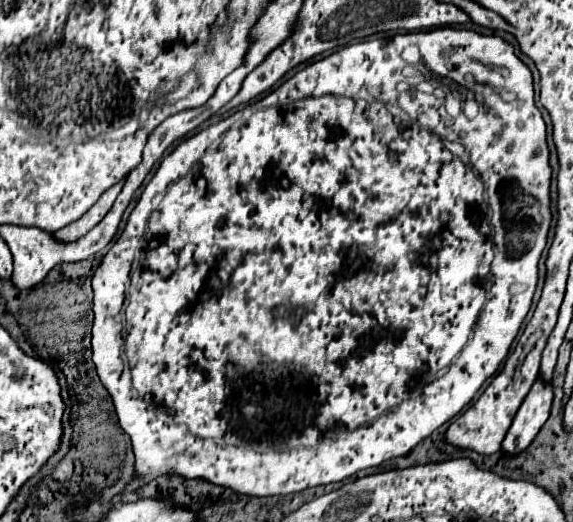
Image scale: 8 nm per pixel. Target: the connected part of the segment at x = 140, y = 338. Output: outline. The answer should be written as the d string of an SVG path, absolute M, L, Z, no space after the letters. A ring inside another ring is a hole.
M437 27L437 29L431 29L431 31L419 31L419 33L405 33L405 35L393 35L393 37L373 38L373 40L362 40L361 43L355 43L355 45L349 45L349 47L343 47L331 55L327 55L325 59L319 59L311 65L307 65L305 69L301 69L299 73L295 73L291 79L287 79L281 87L277 87L273 93L269 93L267 97L259 101L255 101L253 104L248 104L243 109L235 111L233 115L197 131L195 135L191 135L187 141L179 143L175 147L175 151L171 155L167 155L157 173L153 175L153 179L149 181L149 185L145 187L141 199L137 201L129 221L127 221L127 227L123 229L121 237L115 241L115 245L109 249L109 253L103 257L99 269L95 271L93 275L93 337L91 337L91 349L93 349L93 363L95 363L95 369L97 369L97 375L103 383L103 387L107 389L113 403L115 403L115 411L117 411L117 417L119 425L125 433L129 433L131 437L131 445L133 445L133 453L135 453L135 477L133 481L127 485L127 489L123 493L129 493L129 491L137 491L141 489L143 485L151 483L153 479L161 477L161 475L167 475L167 477L183 477L183 479L205 479L213 485L221 485L221 487L231 487L235 489L237 493L243 493L243 495L253 495L253 497L273 497L273 495L289 495L289 493L299 493L307 487L317 487L317 485L327 485L327 483L335 483L335 481L343 481L351 475L355 475L357 471L361 469L369 469L369 467L377 467L381 465L383 461L389 461L389 459L395 459L395 457L401 457L401 455L407 455L417 443L421 443L423 439L427 439L435 429L439 429L443 423L447 423L449 419L453 419L457 413L461 413L461 409L473 399L473 395L479 391L479 387L499 369L499 365L505 361L507 353L509 353L509 347L513 343L513 339L517 337L517 331L531 307L531 299L533 299L533 293L535 293L535 287L537 287L537 273L539 273L539 259L541 259L541 253L547 245L547 233L549 233L549 225L551 225L551 211L549 211L549 187L551 187L551 165L549 165L549 147L547 147L547 127L545 127L545 121L543 121L543 115L541 111L535 107L535 99L533 99L533 75L529 71L529 67L515 55L515 49L513 45L509 45L505 39L501 37L495 37L495 35L479 35L475 31L469 31L469 29L451 29L451 27ZM421 49L423 49L423 59L425 59L425 67L441 77L449 77L453 81L459 83L459 73L461 75L467 75L467 73L473 73L475 75L475 61L481 63L483 71L481 75L475 75L475 79L495 87L495 85L503 85L505 89L517 93L517 101L509 103L509 101L503 101L499 95L495 97L489 95L481 101L481 109L479 109L479 117L475 121L463 121L459 119L459 143L465 147L465 151L469 153L469 165L465 165L459 157L455 157L453 153L449 153L443 143L441 143L441 137L434 131L438 129L441 122L427 122L427 114L446 114L446 118L450 118L444 102L440 100L432 100L428 98L427 93L417 91L416 88L427 88L427 79L421 74L420 63L423 61L421 56ZM427 105L432 106L432 111L427 113ZM503 183L513 183L517 185L517 189L513 189L511 193L503 193ZM485 189L487 189L487 195L489 195L489 201L491 201L491 207L493 207L493 215L499 219L499 235L495 233L495 227L491 231L491 225L483 219L485 217ZM163 193L163 199L159 203L157 209L153 209L153 197ZM529 213L535 217L537 213L541 213L541 223L523 223L523 219L529 219ZM137 257L137 265L135 269L131 271L133 267L133 261ZM129 283L129 291L127 291L127 305L125 305L125 313L123 313L123 303L125 303L125 287ZM157 427L163 427L163 433L173 433L173 435L157 435L159 431L155 431Z

